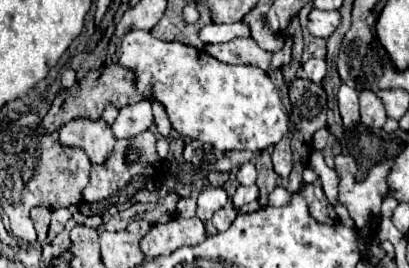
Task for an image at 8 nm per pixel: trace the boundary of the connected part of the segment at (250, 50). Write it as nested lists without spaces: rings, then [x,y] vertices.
[[[286,37],[284,49],[280,49],[278,53],[264,51],[262,47],[258,47],[258,43],[254,39],[232,39],[232,41],[220,43],[220,45],[206,45],[204,51],[222,63],[232,63],[232,65],[248,63],[248,65],[256,65],[268,73],[272,69],[280,69],[282,65],[290,63],[292,37]]]

